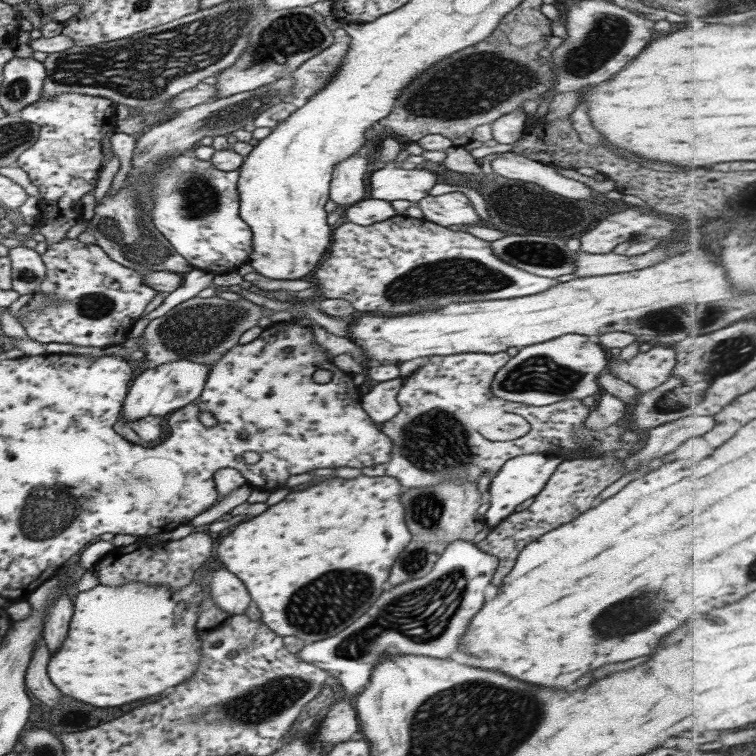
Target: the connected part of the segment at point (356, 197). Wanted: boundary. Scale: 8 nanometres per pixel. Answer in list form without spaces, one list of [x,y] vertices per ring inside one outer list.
[[[362,149],[334,166],[328,198],[343,208],[360,201],[365,194],[365,184],[363,184],[363,176],[367,172],[365,153]]]

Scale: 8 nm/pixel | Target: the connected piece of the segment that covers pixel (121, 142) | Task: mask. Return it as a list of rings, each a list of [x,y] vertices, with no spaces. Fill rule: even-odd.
[[[113,132],[109,138],[112,154],[116,155],[119,160],[119,167],[114,174],[110,187],[106,195],[113,197],[115,193],[121,189],[124,180],[126,179],[132,167],[131,159],[133,157],[133,149],[135,148],[135,134],[127,134],[124,132]]]

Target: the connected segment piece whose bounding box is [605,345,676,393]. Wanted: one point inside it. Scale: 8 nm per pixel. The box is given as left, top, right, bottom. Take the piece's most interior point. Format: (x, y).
(650, 367)

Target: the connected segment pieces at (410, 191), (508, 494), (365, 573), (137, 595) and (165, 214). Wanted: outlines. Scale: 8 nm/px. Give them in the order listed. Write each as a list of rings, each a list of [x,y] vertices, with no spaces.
[[[399,166],[383,167],[369,175],[369,198],[409,200],[414,204],[427,196],[435,184],[435,173],[427,169],[401,169]]]
[[[537,453],[514,456],[506,460],[501,465],[501,468],[497,469],[487,488],[485,498],[488,500],[489,507],[483,515],[486,528],[490,529],[499,524],[500,520],[512,513],[513,508],[517,504],[521,504],[523,500],[539,494],[543,486],[545,486],[547,479],[561,461],[561,457]]]
[[[357,476],[353,480],[329,478],[305,490],[287,494],[263,514],[237,524],[215,552],[225,570],[235,574],[259,610],[260,620],[277,636],[296,636],[312,643],[333,636],[361,616],[381,594],[389,568],[407,546],[411,534],[403,524],[399,492],[403,488],[390,476]]]
[[[139,582],[117,588],[98,584],[79,592],[72,602],[73,616],[69,620],[67,638],[47,664],[47,676],[51,684],[69,698],[107,708],[161,694],[181,680],[187,680],[199,662],[199,640],[195,636],[197,614],[185,612],[177,616],[169,596],[169,590],[163,586],[145,586]]]
[[[179,153],[168,157],[161,155],[158,160],[160,165],[148,180],[153,206],[149,215],[151,225],[169,242],[170,247],[192,268],[217,275],[235,271],[238,266],[247,262],[251,253],[251,230],[238,216],[238,172],[217,170],[209,161],[199,160],[192,153]]]

